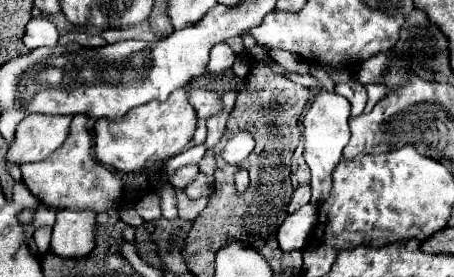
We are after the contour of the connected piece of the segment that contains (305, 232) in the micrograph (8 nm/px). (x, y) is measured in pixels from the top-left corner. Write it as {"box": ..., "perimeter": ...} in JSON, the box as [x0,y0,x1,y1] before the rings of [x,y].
{"box":[278,205,318,251],"perimeter":[[[304,205],[286,217],[278,229],[278,243],[282,251],[302,251],[314,233],[318,211],[312,205]]]}

